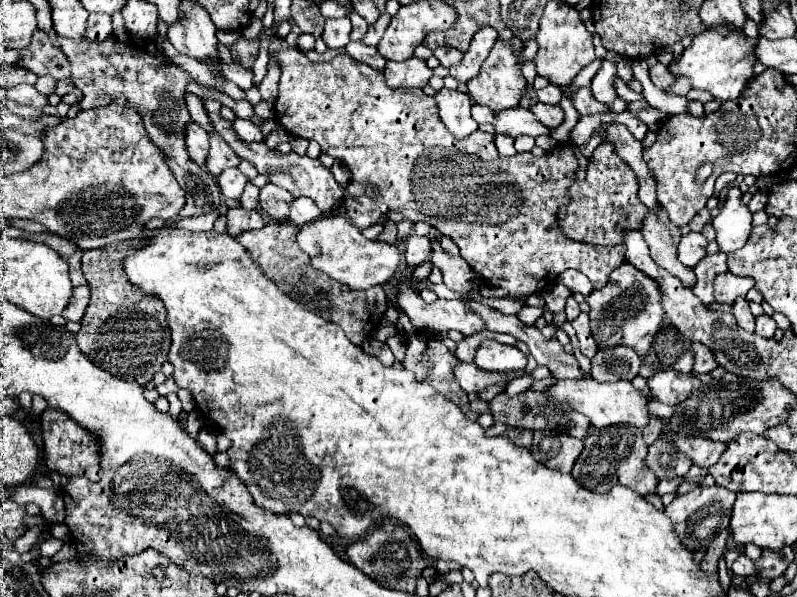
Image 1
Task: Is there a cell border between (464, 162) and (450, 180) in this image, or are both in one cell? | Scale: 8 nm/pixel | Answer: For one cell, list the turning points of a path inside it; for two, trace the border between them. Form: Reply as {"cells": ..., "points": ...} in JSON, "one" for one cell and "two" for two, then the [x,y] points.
{"cells":"one","points":[[454,170]]}

